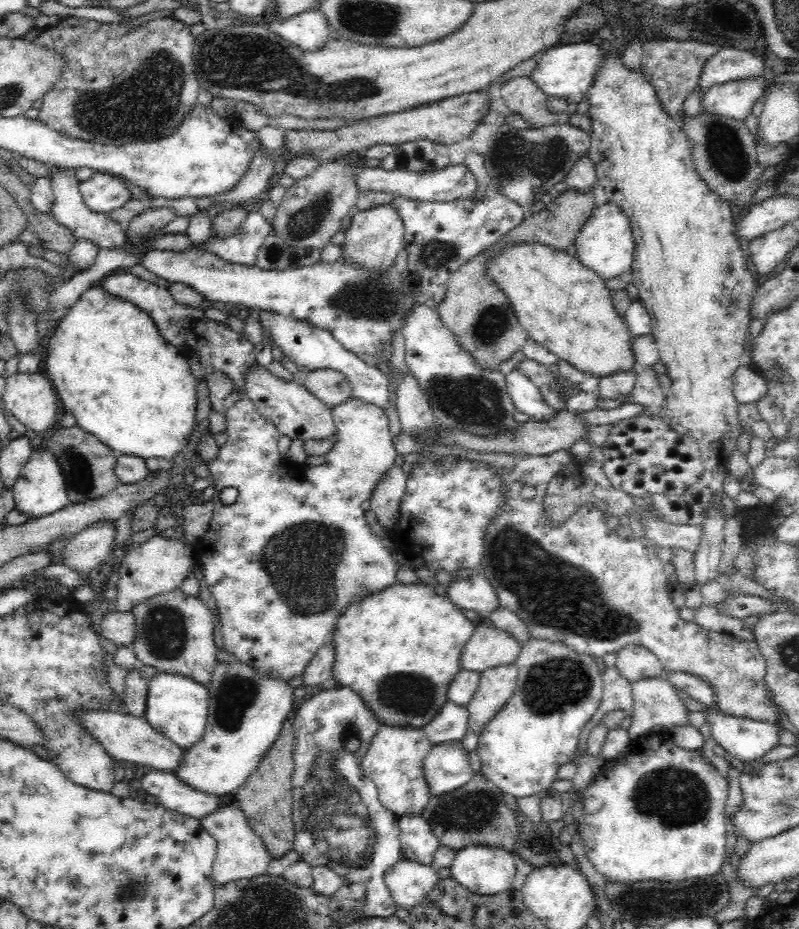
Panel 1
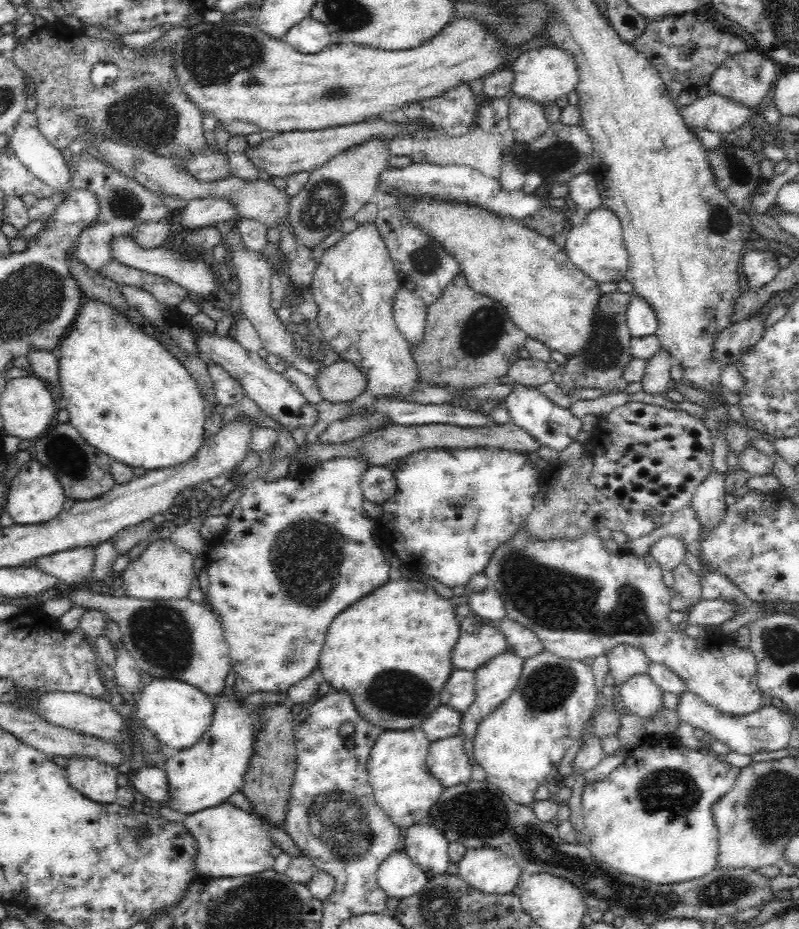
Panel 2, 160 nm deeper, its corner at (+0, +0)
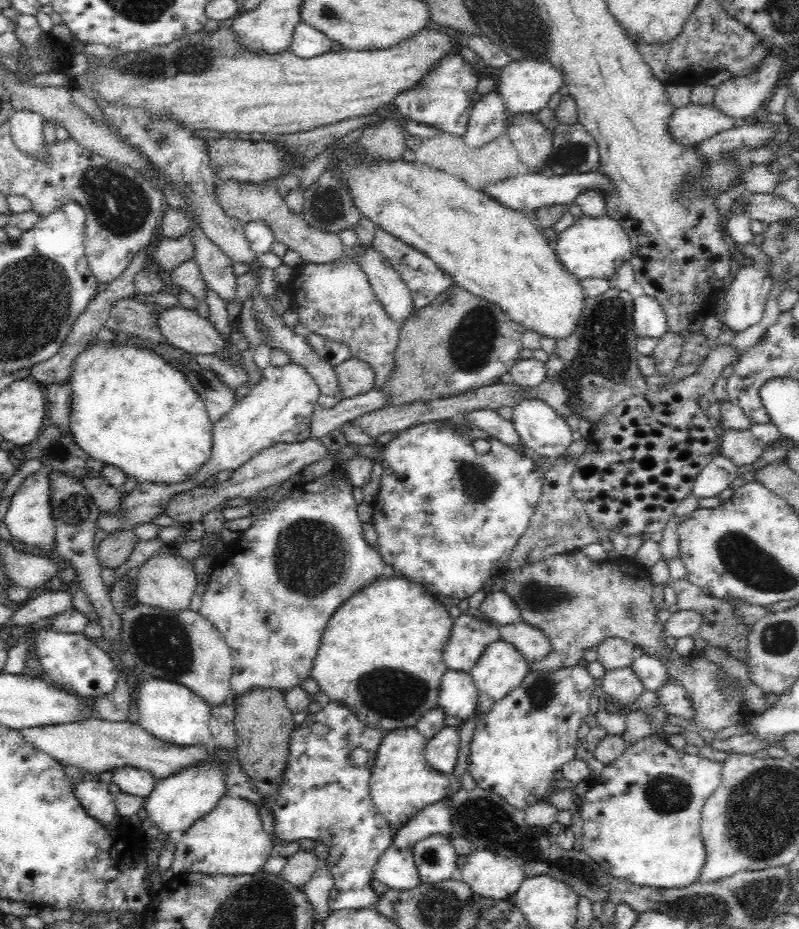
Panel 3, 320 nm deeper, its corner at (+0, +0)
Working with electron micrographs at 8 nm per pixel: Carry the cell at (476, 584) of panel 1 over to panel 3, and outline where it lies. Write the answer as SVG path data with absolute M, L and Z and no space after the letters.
M488 591L487 597L479 607L482 614L496 622L497 627L522 623L522 613L515 602L502 591Z

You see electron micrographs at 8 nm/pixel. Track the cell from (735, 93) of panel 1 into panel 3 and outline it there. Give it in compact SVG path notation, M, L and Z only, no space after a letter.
M690 103L674 109L668 118L668 133L675 144L694 146L708 138L729 130L737 124L712 105L702 106Z

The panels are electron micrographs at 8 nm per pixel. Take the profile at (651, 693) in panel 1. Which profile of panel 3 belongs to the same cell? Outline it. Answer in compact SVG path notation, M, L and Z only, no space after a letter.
M630 667L605 670L601 679L599 692L604 692L610 695L614 702L622 702L627 706L645 691L640 679L636 678Z

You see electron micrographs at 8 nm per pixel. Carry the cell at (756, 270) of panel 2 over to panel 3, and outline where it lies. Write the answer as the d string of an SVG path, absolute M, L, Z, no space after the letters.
M754 265L744 266L730 282L730 286L724 289L725 305L723 322L735 335L761 322L764 314L764 306L768 300L768 293L772 287L770 277L766 275L764 268L756 269Z

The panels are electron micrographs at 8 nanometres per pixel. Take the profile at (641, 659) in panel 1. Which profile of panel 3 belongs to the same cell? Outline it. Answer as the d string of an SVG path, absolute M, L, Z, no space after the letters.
M606 638L595 650L605 670L630 667L637 655L633 644L621 638Z

